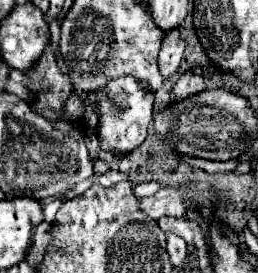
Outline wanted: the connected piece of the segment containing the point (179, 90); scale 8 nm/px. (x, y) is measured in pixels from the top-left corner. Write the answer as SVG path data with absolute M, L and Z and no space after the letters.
M194 67L190 69L184 69L172 89L172 95L170 99L176 101L176 99L182 99L182 97L188 97L188 95L194 95L196 91L202 91L206 89L206 83L204 83L204 77L194 73Z

